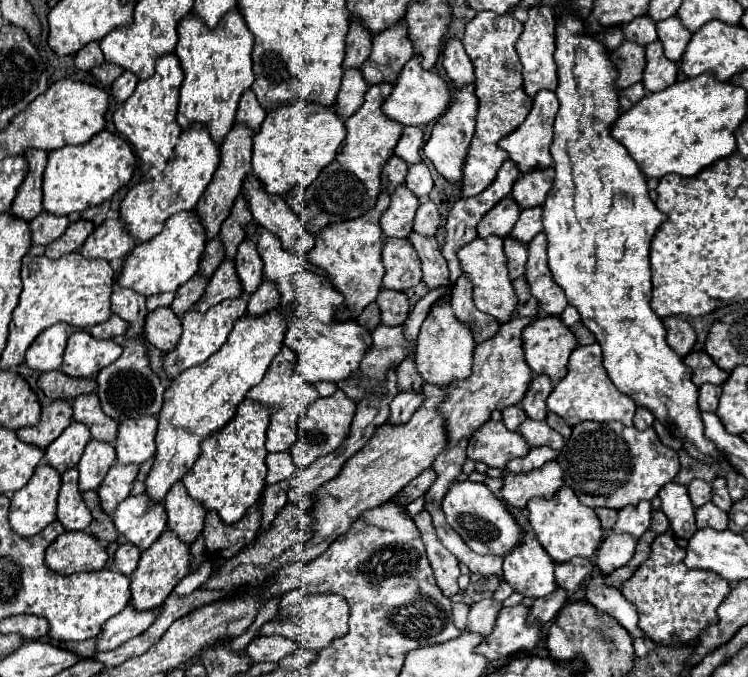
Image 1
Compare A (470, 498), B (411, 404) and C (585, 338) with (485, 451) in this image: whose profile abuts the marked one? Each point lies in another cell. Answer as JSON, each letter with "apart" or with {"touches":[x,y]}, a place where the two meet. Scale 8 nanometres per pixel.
{"A":"apart","B":"apart","C":"apart"}

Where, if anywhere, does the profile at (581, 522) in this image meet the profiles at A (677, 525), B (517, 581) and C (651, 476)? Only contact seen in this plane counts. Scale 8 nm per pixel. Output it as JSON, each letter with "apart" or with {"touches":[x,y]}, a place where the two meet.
{"A":"apart","B":{"touches":[539,542]},"C":{"touches":[577,497]}}

